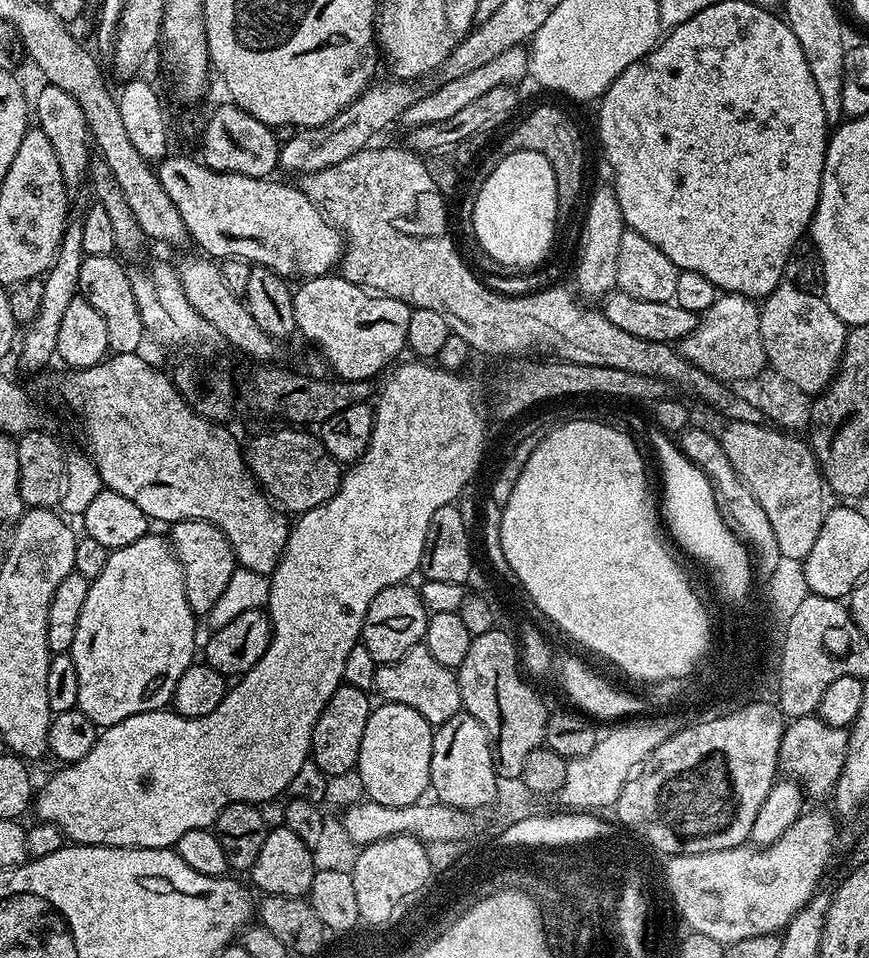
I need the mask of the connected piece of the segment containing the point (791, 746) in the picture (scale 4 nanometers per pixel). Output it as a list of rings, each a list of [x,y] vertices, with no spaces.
[[[800,716],[785,727],[780,743],[779,771],[785,777],[795,778],[809,797],[827,797],[842,774],[842,762],[846,762],[848,729],[835,728],[822,722],[819,716]]]

